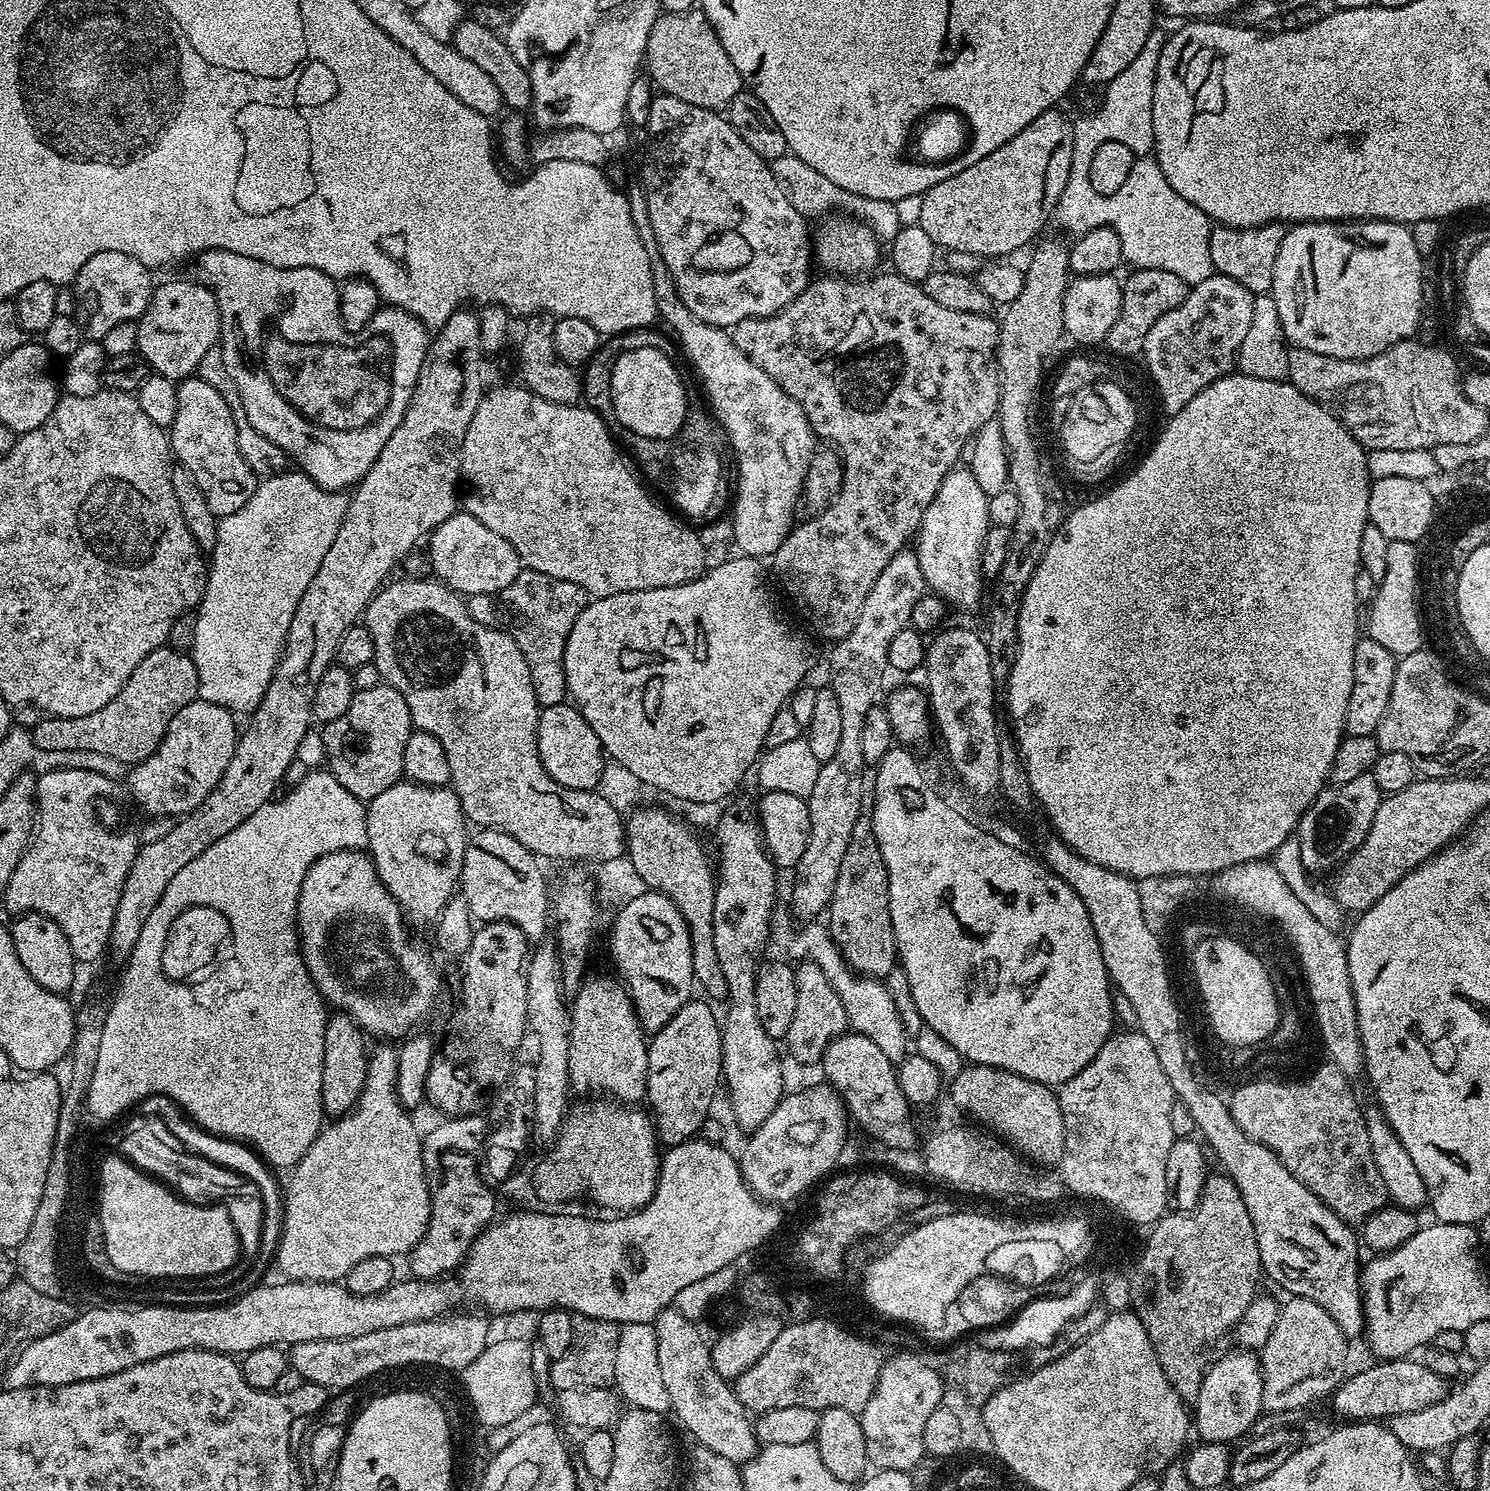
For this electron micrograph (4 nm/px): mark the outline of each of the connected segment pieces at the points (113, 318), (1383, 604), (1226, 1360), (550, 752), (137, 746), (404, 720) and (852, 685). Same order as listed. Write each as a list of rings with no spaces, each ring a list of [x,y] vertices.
[[[102,250],[94,254],[76,275],[76,321],[85,337],[97,342],[118,322],[136,322],[146,310],[154,287],[153,273],[130,254],[118,250]]]
[[[1388,543],[1386,546],[1386,574],[1378,581],[1376,595],[1370,601],[1372,609],[1368,612],[1367,639],[1386,646],[1396,657],[1420,651],[1420,629],[1417,627],[1415,608],[1413,608],[1413,581],[1416,560],[1412,548],[1406,544]]]
[[[1248,1350],[1228,1352],[1216,1365],[1209,1367],[1198,1390],[1198,1398],[1194,1402],[1194,1432],[1205,1444],[1218,1442],[1231,1445],[1232,1440],[1239,1441],[1247,1437],[1256,1427],[1256,1420],[1262,1415],[1262,1374],[1260,1373],[1260,1357]]]
[[[571,703],[541,708],[536,731],[536,745],[542,766],[558,782],[574,790],[591,792],[599,786],[599,778],[606,761],[604,747],[598,742],[598,734],[590,730],[590,722]]]
[[[165,646],[146,654],[146,658],[138,662],[138,670],[130,674],[126,686],[122,686],[122,690],[118,690],[118,694],[110,698],[102,710],[94,710],[94,714],[73,720],[44,718],[41,724],[31,725],[37,753],[93,752],[96,756],[121,760],[127,766],[135,766],[150,758],[162,742],[174,714],[197,699],[200,691],[198,670],[191,655],[172,647]]]
[[[381,682],[370,690],[356,692],[346,714],[342,714],[342,718],[334,718],[334,722],[323,725],[324,759],[327,771],[331,772],[334,778],[338,778],[338,782],[342,782],[342,786],[346,786],[350,794],[365,802],[372,800],[378,794],[382,794],[382,790],[390,790],[390,786],[401,783],[404,776],[402,754],[406,754],[406,741],[413,731],[410,706],[406,706],[406,698],[402,698],[402,694],[398,694],[396,688]]]
[[[902,550],[886,562],[886,570],[878,574],[878,582],[866,594],[866,602],[854,622],[854,630],[846,634],[846,638],[835,641],[831,645],[832,653],[828,656],[828,672],[832,675],[830,687],[838,697],[838,707],[842,709],[842,739],[834,758],[820,766],[820,773],[814,788],[807,797],[808,813],[810,814],[810,834],[806,842],[806,850],[802,854],[799,864],[795,865],[796,885],[792,888],[793,917],[816,918],[825,911],[834,894],[834,882],[838,882],[838,869],[842,866],[842,857],[846,855],[846,846],[850,846],[850,838],[854,834],[854,826],[862,818],[860,807],[864,804],[864,771],[866,765],[862,758],[862,726],[866,723],[866,714],[877,707],[876,695],[884,684],[884,675],[889,675],[888,651],[890,641],[898,635],[898,630],[909,627],[912,623],[912,611],[915,604],[926,595],[924,575],[915,551]]]

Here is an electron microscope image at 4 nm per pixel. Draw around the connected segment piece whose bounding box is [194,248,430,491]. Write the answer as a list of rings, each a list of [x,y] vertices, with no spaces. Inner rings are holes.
[[[217,248],[199,253],[194,263],[196,283],[211,290],[214,302],[218,302],[218,347],[224,355],[226,370],[230,370],[230,378],[238,386],[238,394],[242,394],[242,406],[246,406],[250,426],[258,434],[266,434],[274,446],[288,455],[289,461],[297,460],[304,475],[319,488],[339,491],[359,484],[406,414],[428,352],[429,329],[406,310],[388,306],[377,311],[357,338],[340,321],[337,281],[322,274],[322,270],[279,268]]]

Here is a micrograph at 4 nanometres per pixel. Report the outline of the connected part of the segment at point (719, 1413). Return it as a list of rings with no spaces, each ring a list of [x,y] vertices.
[[[676,1306],[663,1308],[656,1315],[654,1327],[662,1382],[666,1384],[671,1411],[684,1423],[685,1430],[699,1447],[714,1450],[714,1454],[722,1454],[722,1458],[738,1466],[753,1460],[758,1451],[758,1437],[753,1421],[748,1421],[749,1409],[736,1396],[733,1385],[718,1374],[709,1341],[704,1341],[697,1325],[687,1320]]]

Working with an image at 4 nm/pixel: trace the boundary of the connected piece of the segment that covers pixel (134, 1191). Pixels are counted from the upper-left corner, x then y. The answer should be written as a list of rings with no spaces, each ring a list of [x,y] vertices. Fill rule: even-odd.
[[[119,1154],[105,1164],[103,1200],[105,1252],[118,1270],[135,1278],[212,1278],[208,1276],[216,1276],[234,1267],[236,1260],[241,1259],[240,1239],[226,1209],[218,1204],[191,1204]]]

